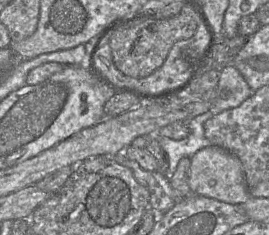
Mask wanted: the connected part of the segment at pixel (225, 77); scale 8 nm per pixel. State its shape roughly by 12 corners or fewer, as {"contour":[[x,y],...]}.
{"contour":[[230,64],[220,72],[210,112],[236,108],[253,91]]}

